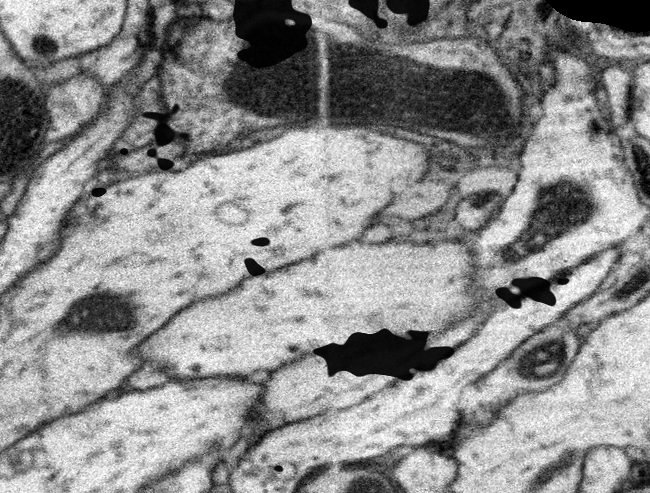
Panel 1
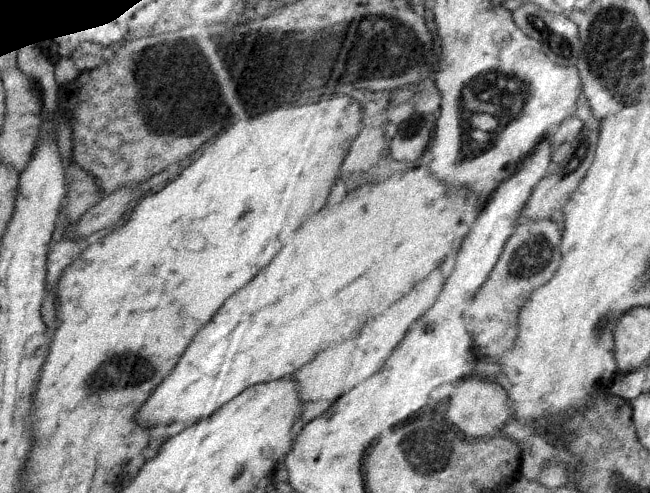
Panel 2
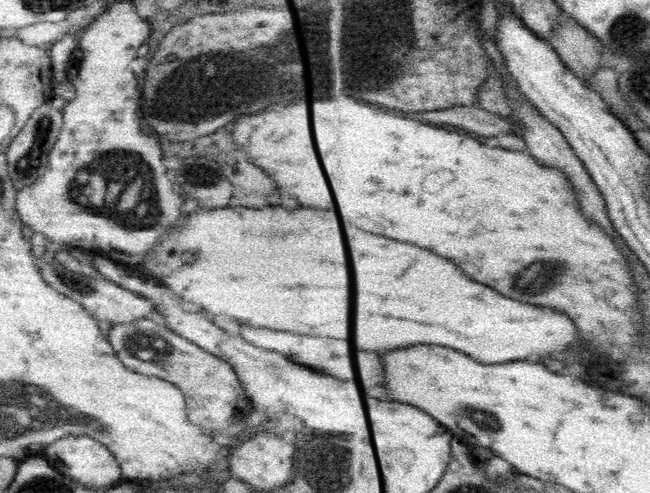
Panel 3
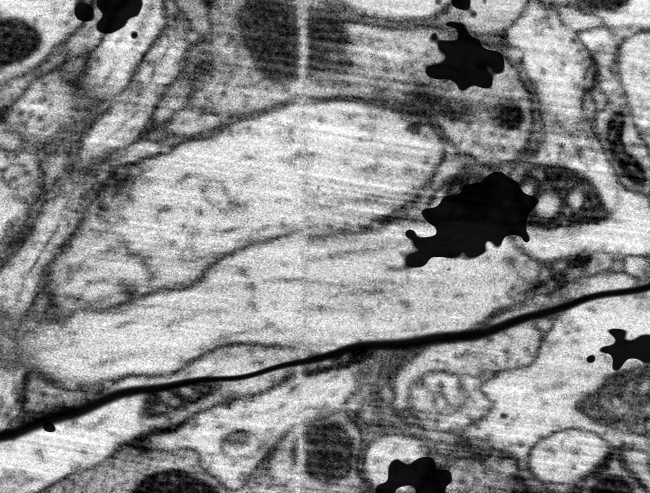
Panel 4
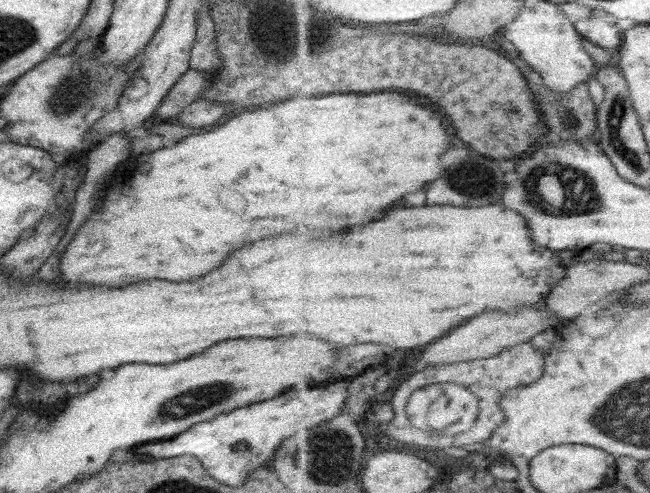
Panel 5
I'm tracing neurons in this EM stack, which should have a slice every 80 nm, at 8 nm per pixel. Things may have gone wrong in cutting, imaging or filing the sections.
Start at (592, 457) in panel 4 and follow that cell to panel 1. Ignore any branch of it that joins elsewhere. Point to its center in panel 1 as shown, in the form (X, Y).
(609, 471)

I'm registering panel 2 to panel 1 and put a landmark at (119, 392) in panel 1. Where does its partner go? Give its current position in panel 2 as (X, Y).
(156, 445)

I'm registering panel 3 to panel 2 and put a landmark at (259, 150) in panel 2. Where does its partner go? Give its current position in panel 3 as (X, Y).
(336, 133)

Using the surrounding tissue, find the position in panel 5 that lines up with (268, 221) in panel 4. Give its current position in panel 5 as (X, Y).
(266, 213)

